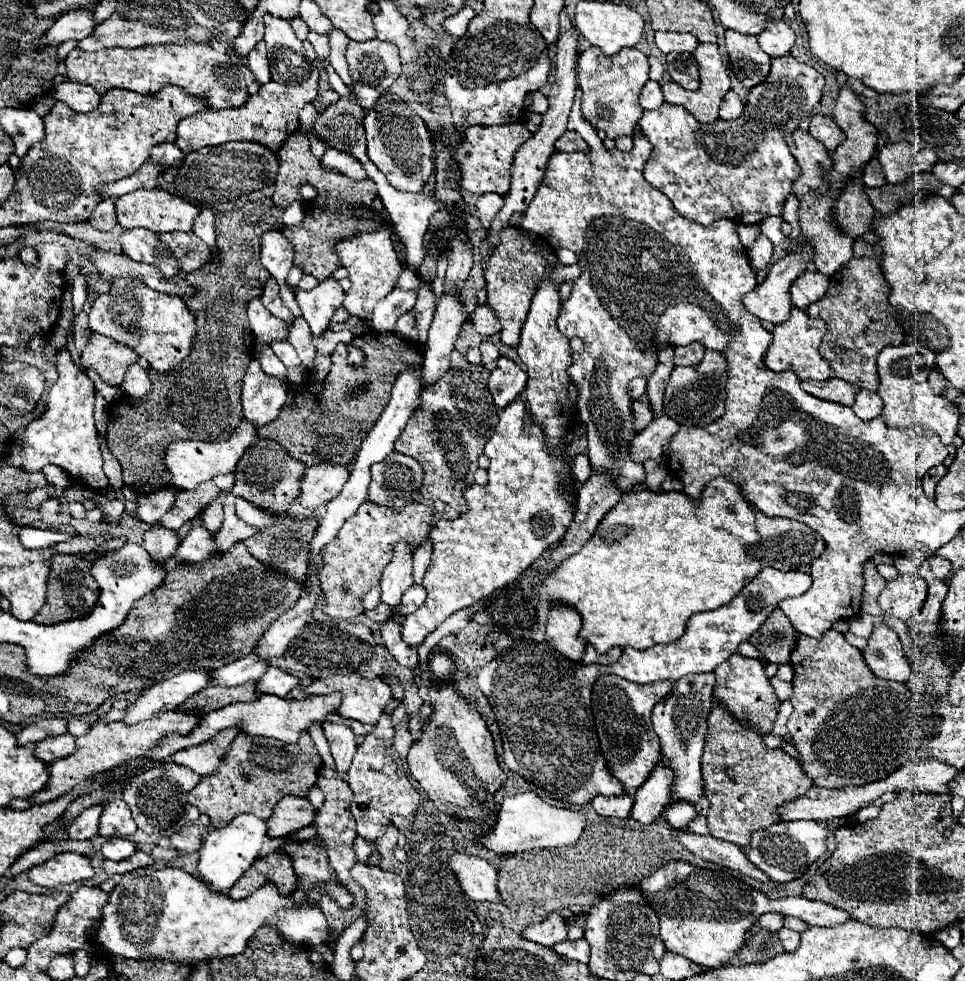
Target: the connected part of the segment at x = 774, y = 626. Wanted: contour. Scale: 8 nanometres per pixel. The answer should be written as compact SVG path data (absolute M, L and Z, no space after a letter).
M776 608L762 628L750 636L750 642L762 652L762 658L776 664L786 664L790 660L796 640L796 630L780 608Z

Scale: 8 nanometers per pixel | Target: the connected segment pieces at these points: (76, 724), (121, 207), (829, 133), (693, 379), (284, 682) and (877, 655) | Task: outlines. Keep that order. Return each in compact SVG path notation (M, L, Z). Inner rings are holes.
M70 720L68 726L66 726L66 732L78 738L78 736L84 736L84 732L86 732L88 728L90 728L90 726L88 726L86 720Z
M154 188L154 190L136 190L132 194L126 194L122 198L118 198L116 202L116 216L118 216L118 224L122 228L148 228L152 232L190 232L192 230L192 222L198 214L198 208L194 204L188 204L186 200L182 200L176 194L170 194L168 190L162 188Z
M814 116L812 122L810 122L808 132L810 132L816 140L820 140L820 142L826 146L828 152L834 152L836 146L840 146L842 140L844 140L844 132L842 132L842 130L836 126L836 122L834 122L832 118L828 118L828 116Z
M706 350L698 366L676 366L664 392L664 414L676 420L680 426L708 426L724 414L728 364L726 356L714 350Z
M268 666L264 676L256 682L256 694L274 694L274 696L286 696L294 686L298 684L298 678L294 678L292 674L276 668L276 666Z
M886 624L874 626L868 638L868 646L862 648L862 656L872 674L882 680L906 682L912 674L898 634Z

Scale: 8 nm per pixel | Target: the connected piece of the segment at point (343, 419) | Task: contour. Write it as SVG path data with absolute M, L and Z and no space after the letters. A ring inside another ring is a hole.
M370 330L356 336L352 344L362 348L362 352L366 354L366 366L350 368L346 364L348 348L346 344L338 344L332 354L332 366L326 380L306 382L300 386L290 384L290 392L288 392L286 404L280 410L280 416L270 424L260 426L258 438L278 442L280 446L286 448L286 452L294 460L306 466L312 466L312 464L346 464L348 466L358 454L358 448L366 432L370 432L370 428L376 424L378 416L386 408L390 400L390 390L396 382L398 372L406 366L412 366L414 362L420 362L418 344L402 340L394 332L380 334ZM362 382L370 384L368 392L348 398L346 396L348 390Z

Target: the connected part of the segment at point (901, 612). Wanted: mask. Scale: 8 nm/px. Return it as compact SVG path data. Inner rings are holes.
M900 574L886 582L886 588L878 596L878 604L886 614L898 616L900 620L912 618L922 610L926 600L926 582L920 574Z

